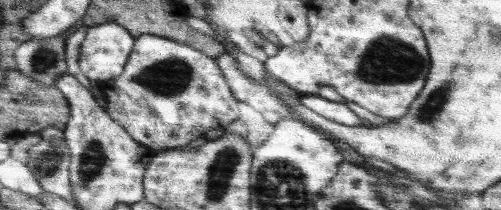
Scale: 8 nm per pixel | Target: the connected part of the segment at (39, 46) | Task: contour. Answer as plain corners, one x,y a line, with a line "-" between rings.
65,34
37,37
23,43
17,50
18,71
41,84
53,87
55,80
67,71

